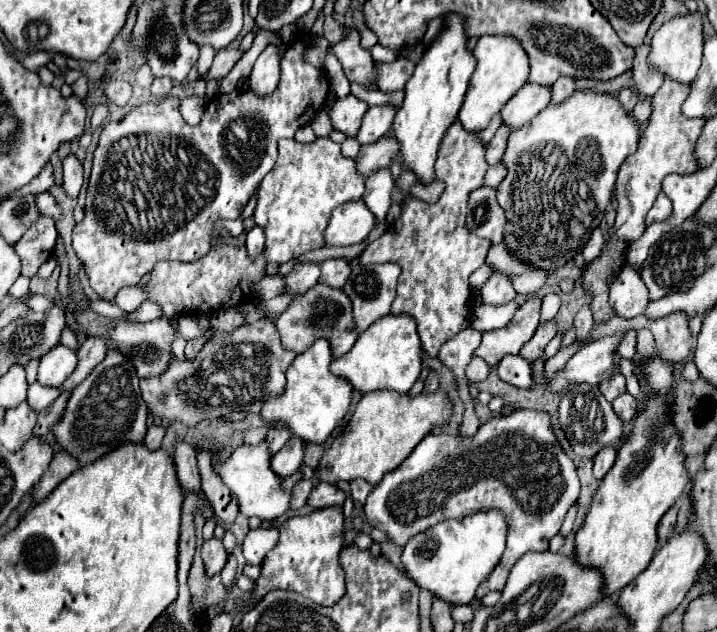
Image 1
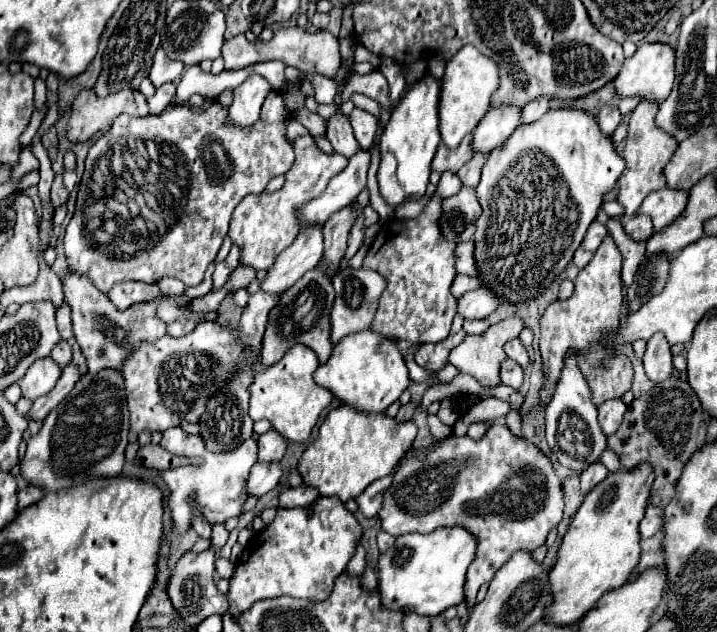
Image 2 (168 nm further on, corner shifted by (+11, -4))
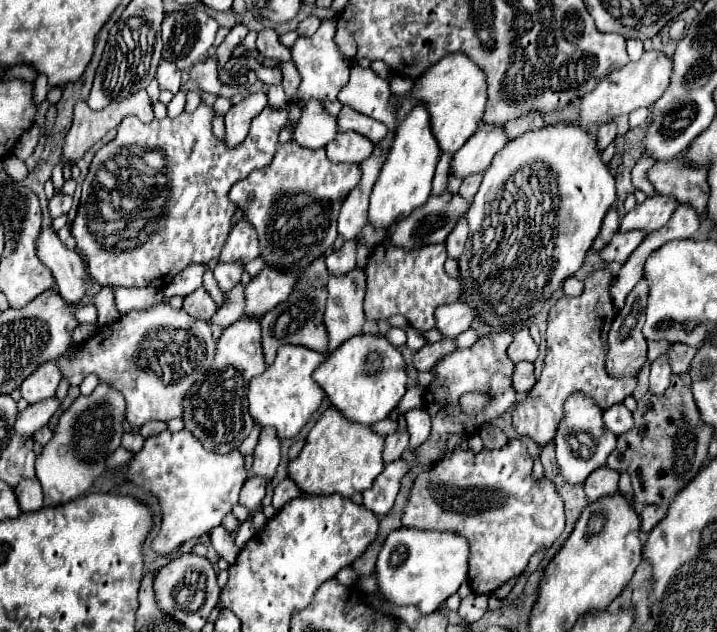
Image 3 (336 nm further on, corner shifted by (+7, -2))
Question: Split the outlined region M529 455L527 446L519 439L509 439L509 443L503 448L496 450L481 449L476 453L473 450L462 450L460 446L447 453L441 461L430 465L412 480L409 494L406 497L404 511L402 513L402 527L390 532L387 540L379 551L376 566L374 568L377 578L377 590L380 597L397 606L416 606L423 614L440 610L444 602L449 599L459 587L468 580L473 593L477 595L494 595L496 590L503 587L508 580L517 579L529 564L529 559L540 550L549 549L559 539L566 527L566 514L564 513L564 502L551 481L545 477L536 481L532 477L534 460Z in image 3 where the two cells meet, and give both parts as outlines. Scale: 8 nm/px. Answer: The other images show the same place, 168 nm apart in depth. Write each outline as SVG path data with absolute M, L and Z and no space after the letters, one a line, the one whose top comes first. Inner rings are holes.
M509 439L509 443L503 446L503 448L496 450L481 449L478 453L470 449L462 450L460 446L457 446L452 452L447 453L441 461L430 465L430 467L420 472L416 479L411 482L412 487L408 491L409 494L406 497L401 518L402 527L424 531L453 532L466 539L469 544L468 583L471 586L472 592L477 595L494 595L496 590L503 587L508 580L517 579L529 564L531 556L540 550L549 549L565 530L566 514L564 513L563 499L561 499L560 494L549 479L543 477L541 481L536 481L532 477L534 460L531 458L527 446L520 439Z
M401 527L389 533L382 550L379 551L374 568L379 590L377 594L397 606L416 606L423 614L440 610L444 602L468 580L468 556L469 544L459 534Z

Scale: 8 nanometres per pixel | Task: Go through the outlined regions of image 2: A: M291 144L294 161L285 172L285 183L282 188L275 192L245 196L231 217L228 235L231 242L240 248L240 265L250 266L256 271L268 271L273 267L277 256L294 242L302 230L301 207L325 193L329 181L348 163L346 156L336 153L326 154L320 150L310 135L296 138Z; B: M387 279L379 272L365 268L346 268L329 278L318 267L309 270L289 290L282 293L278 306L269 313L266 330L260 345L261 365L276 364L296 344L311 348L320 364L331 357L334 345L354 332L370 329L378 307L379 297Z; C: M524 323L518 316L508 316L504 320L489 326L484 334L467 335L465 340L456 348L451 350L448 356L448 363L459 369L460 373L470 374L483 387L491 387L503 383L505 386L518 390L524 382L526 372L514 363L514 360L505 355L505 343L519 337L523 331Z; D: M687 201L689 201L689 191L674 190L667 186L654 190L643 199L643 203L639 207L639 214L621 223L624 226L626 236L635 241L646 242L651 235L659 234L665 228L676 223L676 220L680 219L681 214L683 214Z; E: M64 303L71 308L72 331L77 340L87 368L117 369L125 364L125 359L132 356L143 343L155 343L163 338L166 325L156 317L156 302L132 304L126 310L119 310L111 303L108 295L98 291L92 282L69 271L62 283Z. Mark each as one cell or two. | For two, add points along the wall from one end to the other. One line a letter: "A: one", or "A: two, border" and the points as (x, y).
A: one
B: two, border (332, 278), (331, 284), (335, 294), (330, 312), (330, 339), (334, 344)
C: two, border (507, 357), (499, 364), (500, 382)
D: two, border (639, 214), (644, 213), (650, 217), (655, 233)
E: one

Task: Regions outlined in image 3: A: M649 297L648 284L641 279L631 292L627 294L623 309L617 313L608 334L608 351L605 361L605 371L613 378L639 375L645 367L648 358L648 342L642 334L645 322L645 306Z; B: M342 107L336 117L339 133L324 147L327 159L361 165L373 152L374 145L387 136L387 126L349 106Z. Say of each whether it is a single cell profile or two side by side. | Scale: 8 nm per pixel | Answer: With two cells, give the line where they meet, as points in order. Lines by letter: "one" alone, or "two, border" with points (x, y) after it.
A: one
B: two, border (339, 133), (345, 131), (356, 132), (366, 137), (373, 145)

